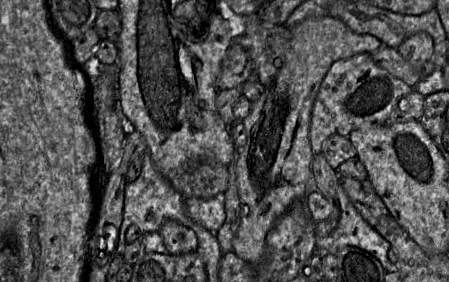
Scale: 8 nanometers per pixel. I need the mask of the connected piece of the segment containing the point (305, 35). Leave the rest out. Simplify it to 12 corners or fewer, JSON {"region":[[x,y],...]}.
{"region":[[331,16],[290,31],[274,82],[242,121],[241,222],[253,266],[303,199],[311,113],[332,64],[382,45]]}

